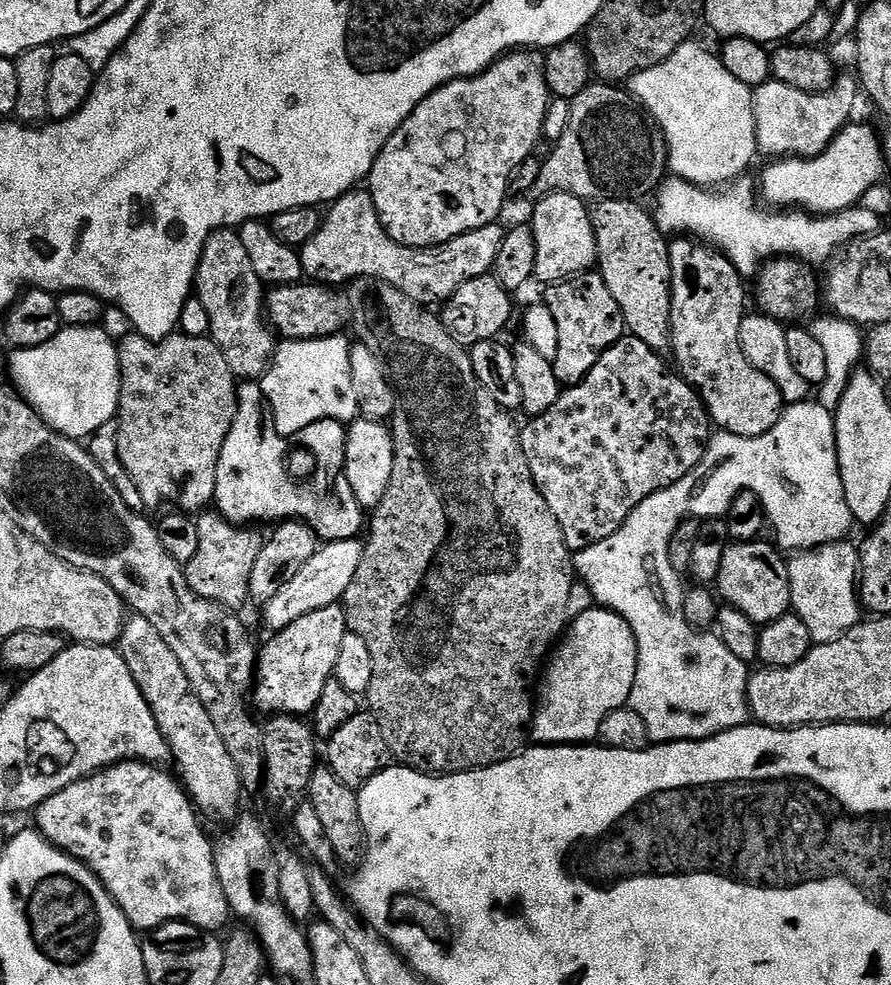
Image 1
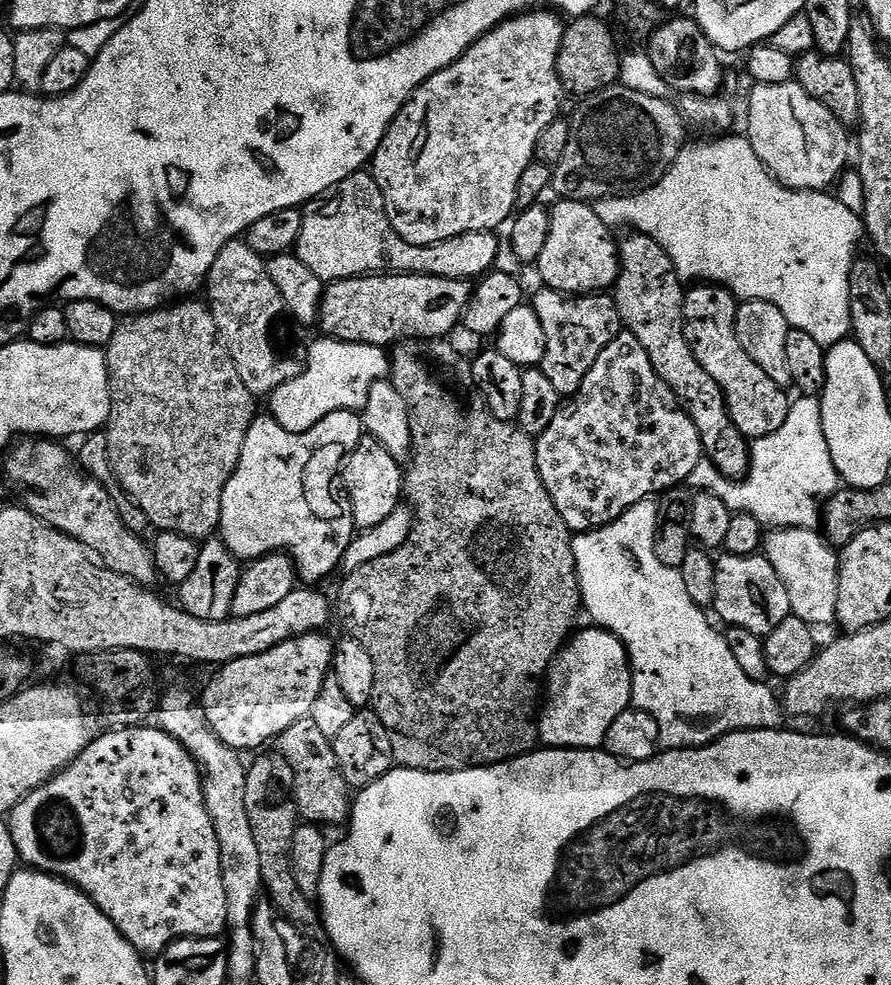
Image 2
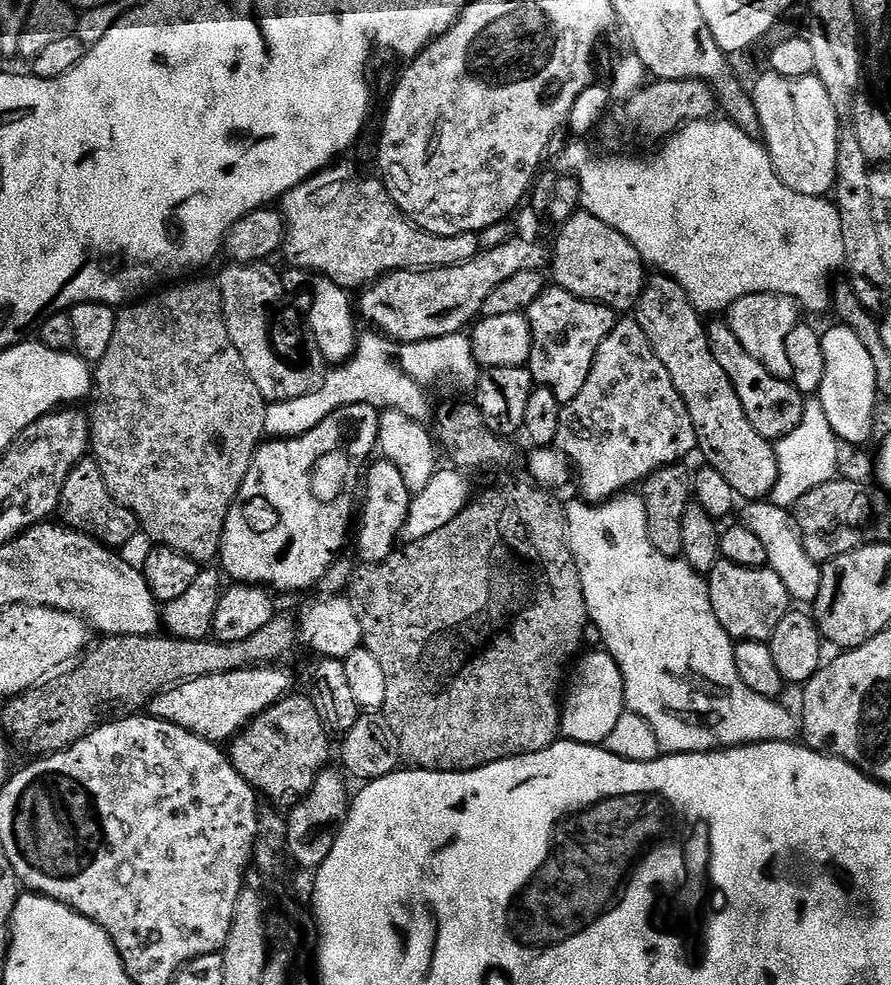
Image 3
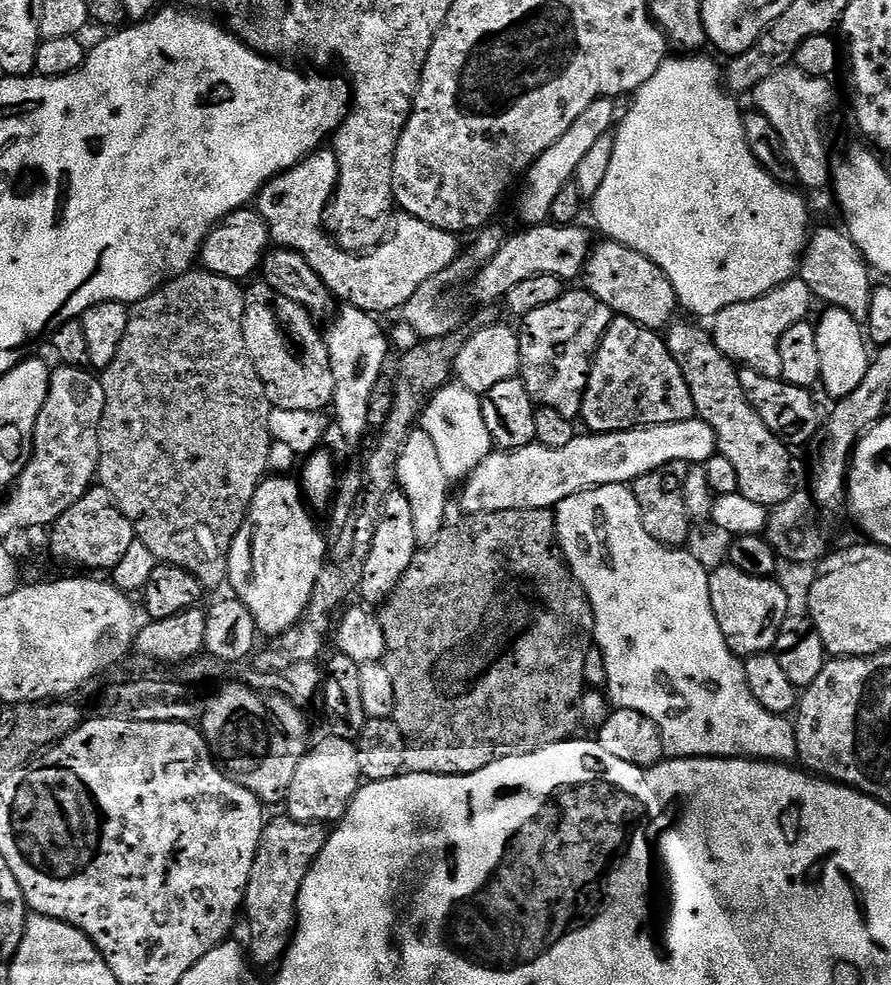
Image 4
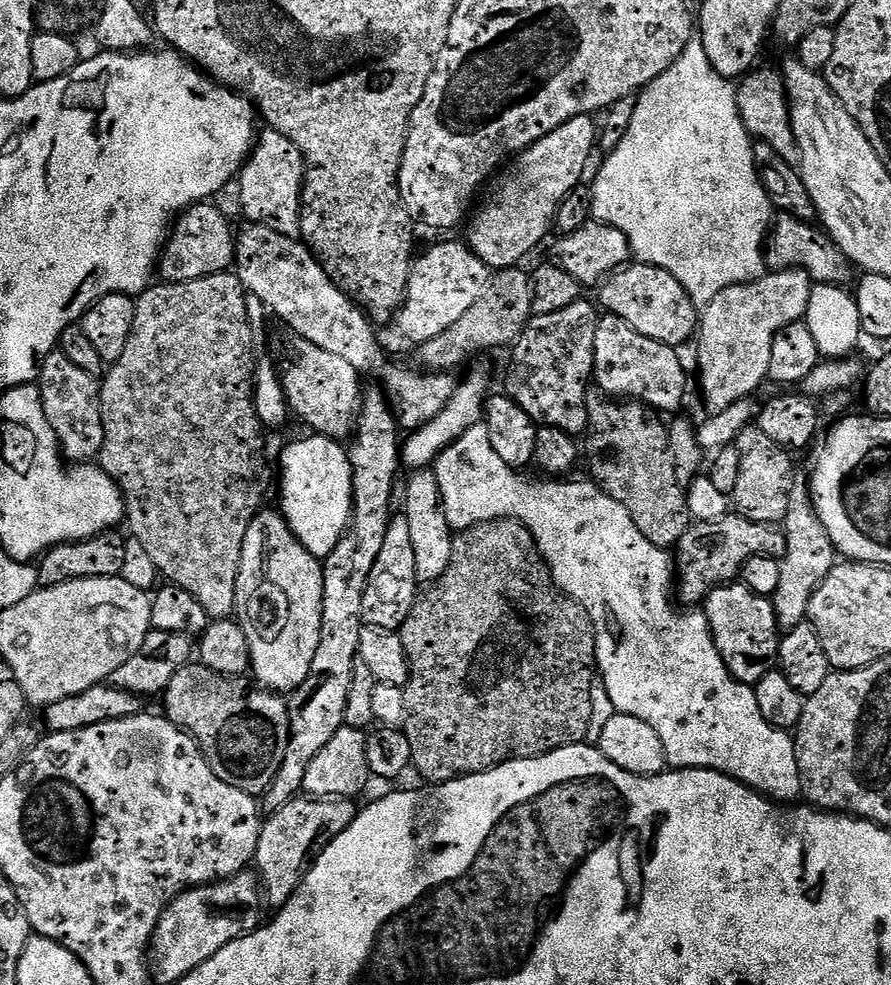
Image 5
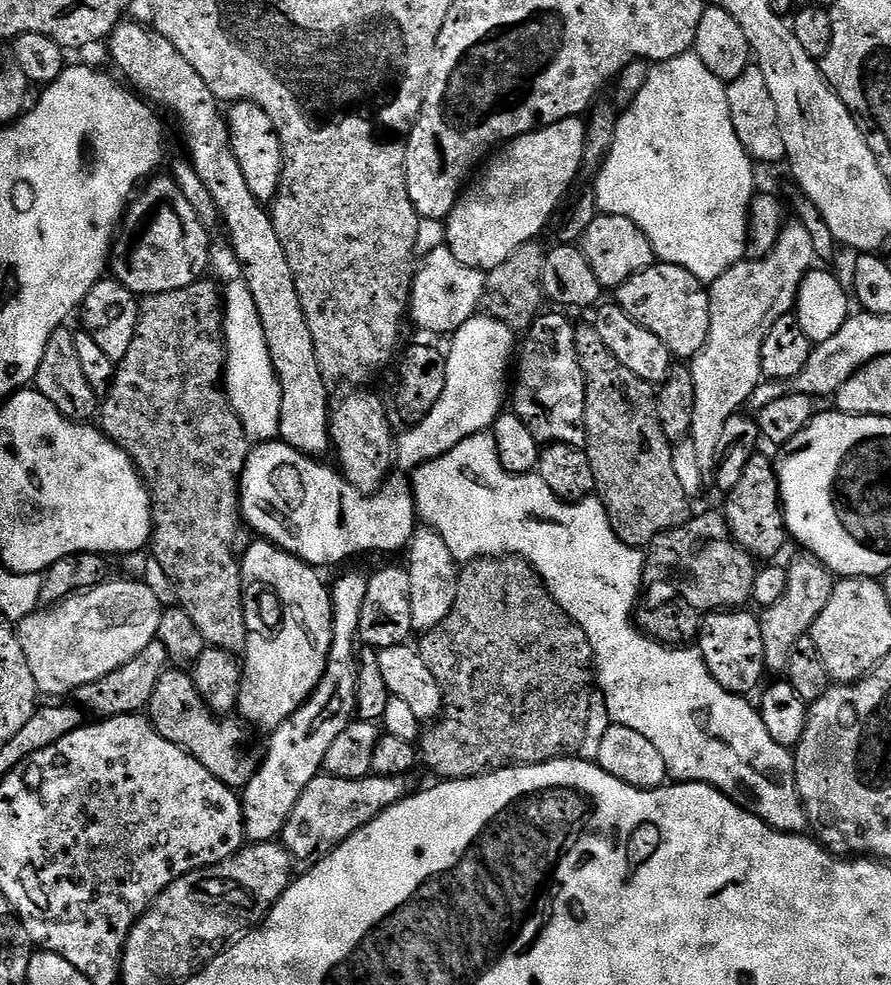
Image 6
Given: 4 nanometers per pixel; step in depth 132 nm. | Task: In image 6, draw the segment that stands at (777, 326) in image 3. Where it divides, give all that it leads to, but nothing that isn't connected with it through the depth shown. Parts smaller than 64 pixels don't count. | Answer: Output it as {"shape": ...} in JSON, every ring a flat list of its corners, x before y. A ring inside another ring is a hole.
{"shape":[[788,222,780,231,774,250,766,254,766,258,738,261,707,289,709,336,699,354,690,361,694,378,694,422,690,438,694,442,694,450,698,450,698,458,706,474,715,469,716,447,726,422,730,422,730,418,747,405,748,399,762,382,762,342,766,342,770,326,795,309,798,290,809,272,813,271,815,264,812,263,817,263,817,260,814,242,806,226]]}

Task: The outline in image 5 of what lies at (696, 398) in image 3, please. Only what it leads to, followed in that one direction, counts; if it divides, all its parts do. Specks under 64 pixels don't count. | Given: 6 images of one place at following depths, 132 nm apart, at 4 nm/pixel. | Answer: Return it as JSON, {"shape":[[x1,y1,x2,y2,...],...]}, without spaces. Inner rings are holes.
{"shape":[[755,426,744,428,734,446,740,455,738,486,734,486,730,497,731,503,734,505,735,515,744,516,750,522,779,525,786,518,786,509,790,506,790,490,798,480,796,468,792,465,793,453,787,448,778,446,778,442,772,441,767,434,762,434,762,430]]}

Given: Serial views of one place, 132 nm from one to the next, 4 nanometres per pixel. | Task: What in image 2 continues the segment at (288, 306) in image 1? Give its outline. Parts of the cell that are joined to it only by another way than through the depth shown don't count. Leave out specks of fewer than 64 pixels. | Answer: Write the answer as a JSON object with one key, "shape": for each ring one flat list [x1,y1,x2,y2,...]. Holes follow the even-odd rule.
{"shape":[[413,272,403,274,373,274,355,276,349,280,334,280,325,287,320,303,321,328,325,337,350,342,351,344,369,344,375,348,391,349,406,340,443,340,451,337,455,328,461,327,464,311,470,302,474,288,469,281,454,278,423,276]]}

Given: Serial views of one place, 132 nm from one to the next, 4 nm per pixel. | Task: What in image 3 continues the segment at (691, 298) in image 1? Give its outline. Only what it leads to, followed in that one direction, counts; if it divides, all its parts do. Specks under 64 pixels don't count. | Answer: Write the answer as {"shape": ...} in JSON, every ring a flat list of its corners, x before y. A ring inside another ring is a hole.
{"shape":[[716,318,713,324,707,325,710,354,718,361,718,366,726,370,726,378,734,386,738,394,738,402,742,402,742,410,746,410,746,418,750,418,750,426,762,434,762,438,770,441,781,440,790,434,790,430,798,430,798,422,802,422,806,397,792,384,791,380,779,380,750,354,746,354,746,346,734,338,727,319]]}

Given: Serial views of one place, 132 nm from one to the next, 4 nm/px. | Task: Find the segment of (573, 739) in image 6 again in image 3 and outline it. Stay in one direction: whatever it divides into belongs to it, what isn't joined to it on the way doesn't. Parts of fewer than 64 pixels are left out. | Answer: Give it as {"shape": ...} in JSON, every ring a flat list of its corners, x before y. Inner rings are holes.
{"shape":[[527,483,504,484,481,496,479,493,468,507,462,509,458,518,454,518,454,522,446,522,442,530,434,530,434,534,426,538,397,547,381,564,361,567,361,572,359,569,353,575,346,589,346,595,358,614,358,622,362,622,363,647,378,658,386,674,386,702,382,715,400,743,401,761,413,769,421,772,469,772,499,760,508,760,511,756,541,752,561,739,562,685,566,680,566,669,581,651,582,632,589,622,588,607,578,566,572,557,565,505,560,505,551,491,535,483]]}

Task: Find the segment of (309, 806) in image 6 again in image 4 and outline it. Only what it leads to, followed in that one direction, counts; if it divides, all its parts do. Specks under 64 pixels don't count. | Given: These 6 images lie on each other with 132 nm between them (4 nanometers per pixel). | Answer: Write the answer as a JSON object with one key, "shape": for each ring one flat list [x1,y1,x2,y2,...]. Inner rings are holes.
{"shape":[[286,814,265,823,242,905,243,919,248,919,248,940,252,943,247,945,246,952,255,967,257,964,260,968,275,969,288,953,296,934,296,903,302,882,306,882,306,874,310,874,329,835,329,829,323,824,298,822]]}

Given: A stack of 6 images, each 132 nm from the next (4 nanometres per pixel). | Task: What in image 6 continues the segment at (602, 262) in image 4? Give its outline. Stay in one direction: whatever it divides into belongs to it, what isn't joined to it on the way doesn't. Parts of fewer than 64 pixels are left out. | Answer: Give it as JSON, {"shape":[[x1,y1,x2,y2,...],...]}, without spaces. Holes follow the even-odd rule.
{"shape":[[657,262,646,270,634,274,620,288,615,289,614,302,638,326,646,326,650,334,662,338,666,346,672,351,673,357,680,362,691,361,699,354,709,336,710,308,708,291,705,284,690,270,682,270,682,266]]}

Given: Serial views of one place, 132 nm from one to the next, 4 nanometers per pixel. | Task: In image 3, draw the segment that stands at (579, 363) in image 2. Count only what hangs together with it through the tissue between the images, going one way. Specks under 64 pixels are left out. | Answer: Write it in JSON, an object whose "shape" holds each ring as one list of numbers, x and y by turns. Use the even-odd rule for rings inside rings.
{"shape":[[555,286,545,287,544,293,528,307,526,313,532,349,526,365,533,381,541,388,548,388,563,406,578,398,578,390,586,386,598,346,614,330,618,314,605,304,595,304,578,298,566,290]]}

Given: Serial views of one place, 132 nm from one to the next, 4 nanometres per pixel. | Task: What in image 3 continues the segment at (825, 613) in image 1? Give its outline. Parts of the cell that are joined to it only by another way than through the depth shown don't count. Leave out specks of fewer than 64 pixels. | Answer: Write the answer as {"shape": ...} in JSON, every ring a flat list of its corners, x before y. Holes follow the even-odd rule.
{"shape":[[771,499,748,502,739,509,739,523,746,525,760,539,768,551,768,567,782,578,789,597,796,600,797,605,815,605,820,585,821,565,810,554,806,554,806,546,802,546,800,528,796,524,795,515,789,509,772,503]]}

